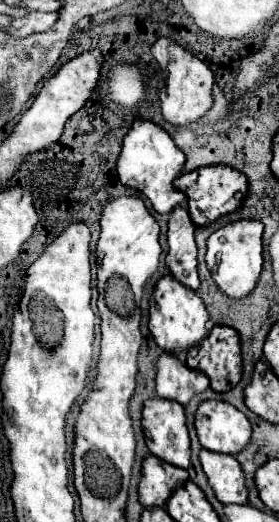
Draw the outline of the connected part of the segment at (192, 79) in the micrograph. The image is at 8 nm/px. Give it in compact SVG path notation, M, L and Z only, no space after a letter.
M159 37L151 45L151 55L155 59L167 59L167 65L165 65L167 79L165 79L165 87L161 89L163 117L173 125L185 125L185 123L199 121L213 103L211 69L203 61L199 61L195 55L191 55L189 51L185 51L181 45L177 45L173 39L167 39L167 37Z

